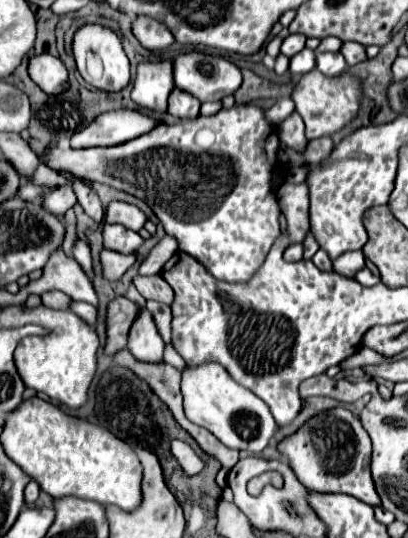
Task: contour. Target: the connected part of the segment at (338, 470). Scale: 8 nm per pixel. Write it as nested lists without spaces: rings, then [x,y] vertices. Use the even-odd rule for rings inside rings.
[[[333,407],[317,413],[315,417],[305,421],[297,429],[297,433],[285,437],[277,445],[277,449],[307,489],[319,493],[345,493],[361,499],[371,507],[381,505],[369,471],[371,441],[359,417],[355,417],[349,409]]]

